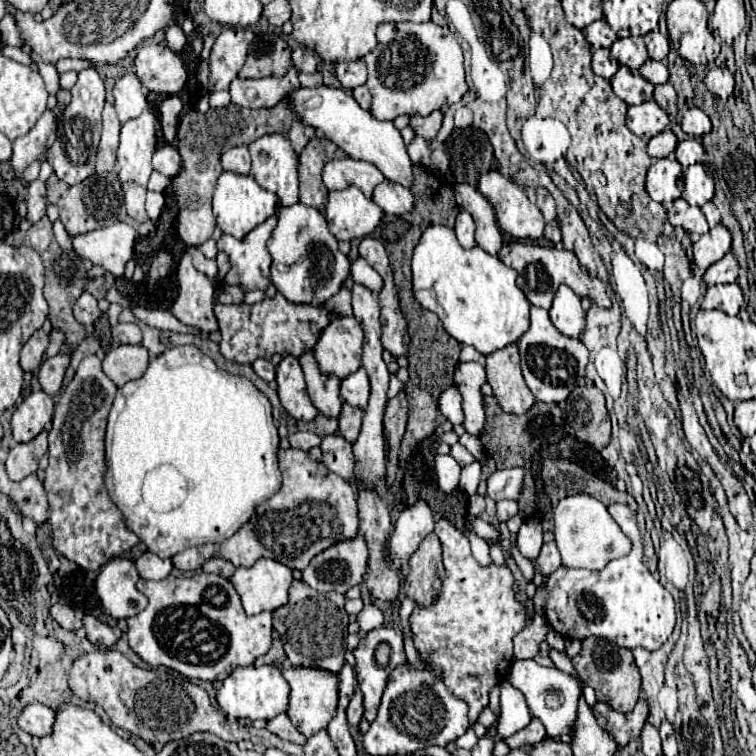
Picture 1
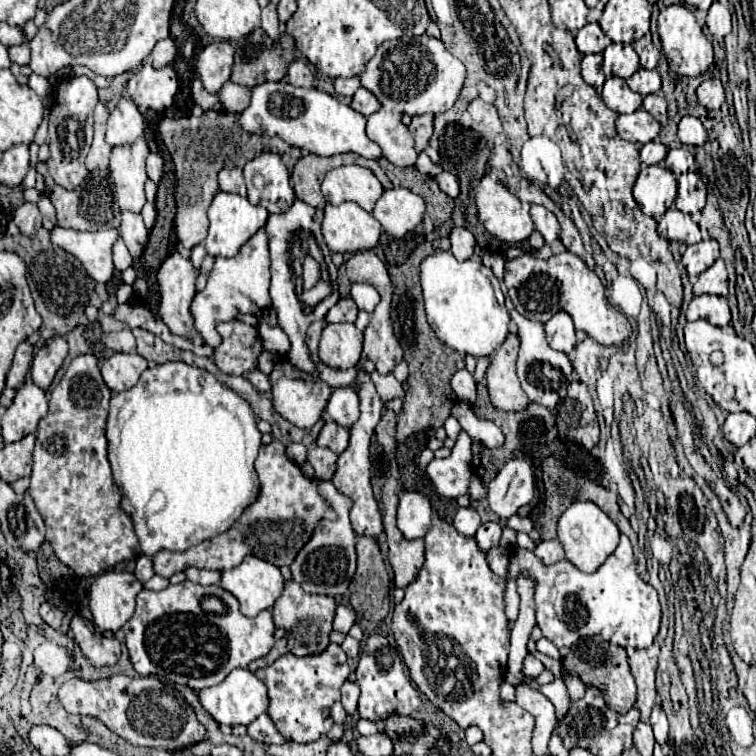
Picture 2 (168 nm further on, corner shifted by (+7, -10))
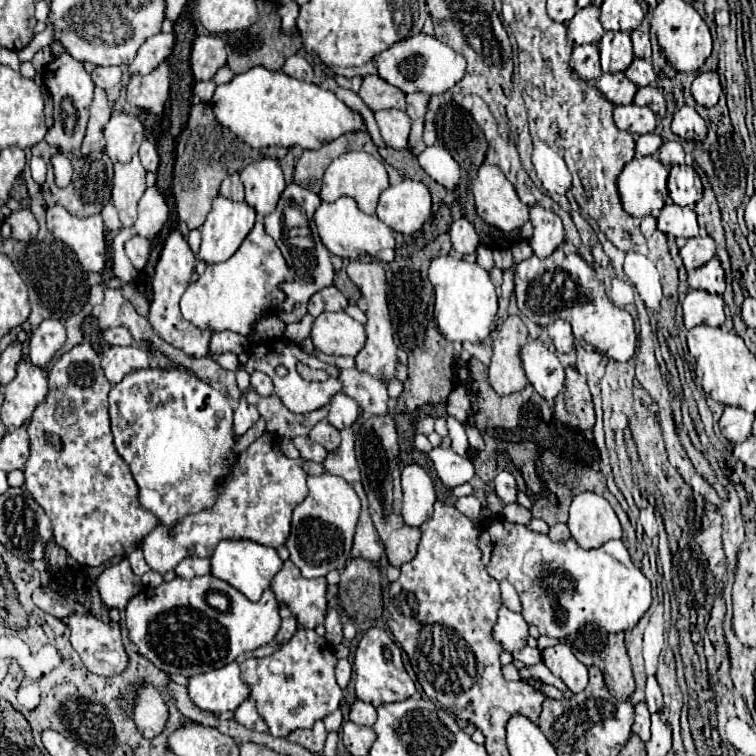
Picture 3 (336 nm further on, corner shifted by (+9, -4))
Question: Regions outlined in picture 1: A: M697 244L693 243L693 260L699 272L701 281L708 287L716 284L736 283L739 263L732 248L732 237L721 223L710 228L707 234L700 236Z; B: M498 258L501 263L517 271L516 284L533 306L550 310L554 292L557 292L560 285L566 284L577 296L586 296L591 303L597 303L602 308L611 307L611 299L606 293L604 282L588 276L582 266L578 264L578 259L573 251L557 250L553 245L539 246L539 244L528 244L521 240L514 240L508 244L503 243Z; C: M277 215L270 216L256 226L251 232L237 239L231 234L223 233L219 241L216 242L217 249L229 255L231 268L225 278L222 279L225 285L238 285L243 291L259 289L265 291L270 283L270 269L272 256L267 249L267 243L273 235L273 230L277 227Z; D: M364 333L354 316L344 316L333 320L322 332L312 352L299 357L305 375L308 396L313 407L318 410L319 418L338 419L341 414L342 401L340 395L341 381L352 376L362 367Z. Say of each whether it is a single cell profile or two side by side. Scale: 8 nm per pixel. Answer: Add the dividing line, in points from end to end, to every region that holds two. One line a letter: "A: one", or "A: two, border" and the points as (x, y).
A: two, border (730, 251), (727, 251), (701, 272)
B: one
C: one
D: two, border (312, 350), (313, 360), (319, 371), (324, 375), (333, 375), (339, 381)

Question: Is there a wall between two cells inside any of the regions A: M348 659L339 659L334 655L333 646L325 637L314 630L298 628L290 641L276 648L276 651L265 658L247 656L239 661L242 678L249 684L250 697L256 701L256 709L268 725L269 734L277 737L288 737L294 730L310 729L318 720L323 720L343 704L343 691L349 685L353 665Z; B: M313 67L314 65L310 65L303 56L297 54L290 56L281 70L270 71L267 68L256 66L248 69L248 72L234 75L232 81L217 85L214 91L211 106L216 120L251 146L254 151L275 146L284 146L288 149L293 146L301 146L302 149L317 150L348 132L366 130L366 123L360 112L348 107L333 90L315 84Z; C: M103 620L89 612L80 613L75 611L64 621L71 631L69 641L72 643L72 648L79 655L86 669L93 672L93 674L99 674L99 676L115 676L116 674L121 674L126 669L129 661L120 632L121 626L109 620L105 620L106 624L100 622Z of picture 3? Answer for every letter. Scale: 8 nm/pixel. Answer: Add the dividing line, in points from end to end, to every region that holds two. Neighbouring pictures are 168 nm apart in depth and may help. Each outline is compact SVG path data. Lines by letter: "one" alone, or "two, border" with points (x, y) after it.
A: two, border (338, 658), (335, 663), (334, 676), (336, 683), (343, 690)
B: two, border (281, 70), (297, 79), (313, 82)
C: one

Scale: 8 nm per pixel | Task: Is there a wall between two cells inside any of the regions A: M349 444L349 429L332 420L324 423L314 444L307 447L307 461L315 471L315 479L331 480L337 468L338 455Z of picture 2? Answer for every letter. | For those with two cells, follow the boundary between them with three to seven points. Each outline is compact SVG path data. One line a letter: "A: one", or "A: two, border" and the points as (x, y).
A: two, border (314, 444), (331, 449), (337, 455)

